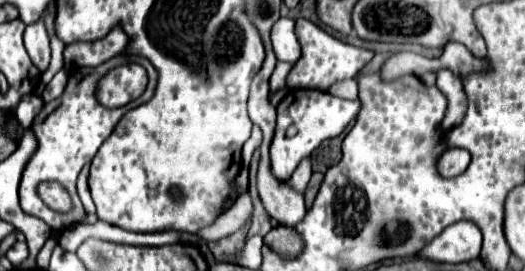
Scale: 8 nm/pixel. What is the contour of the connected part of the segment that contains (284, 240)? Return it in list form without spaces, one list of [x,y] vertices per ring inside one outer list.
[[[275,227],[271,229],[265,237],[263,243],[267,247],[275,247],[275,251],[279,251],[279,255],[299,255],[299,251],[303,251],[303,239],[299,239],[299,235],[295,235],[293,227]]]

